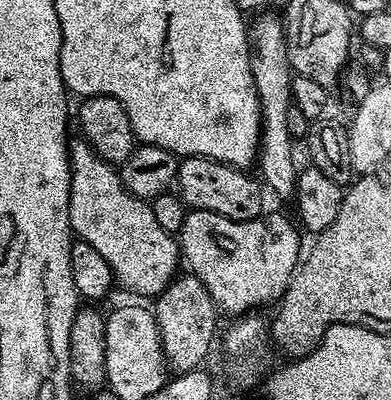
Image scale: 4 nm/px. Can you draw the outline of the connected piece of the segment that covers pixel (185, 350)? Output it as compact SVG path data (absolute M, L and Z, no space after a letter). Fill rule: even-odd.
M183 274L172 279L170 285L154 300L153 306L163 342L163 355L168 368L175 373L194 371L204 366L203 358L215 343L215 326L221 318L207 286L196 275Z

